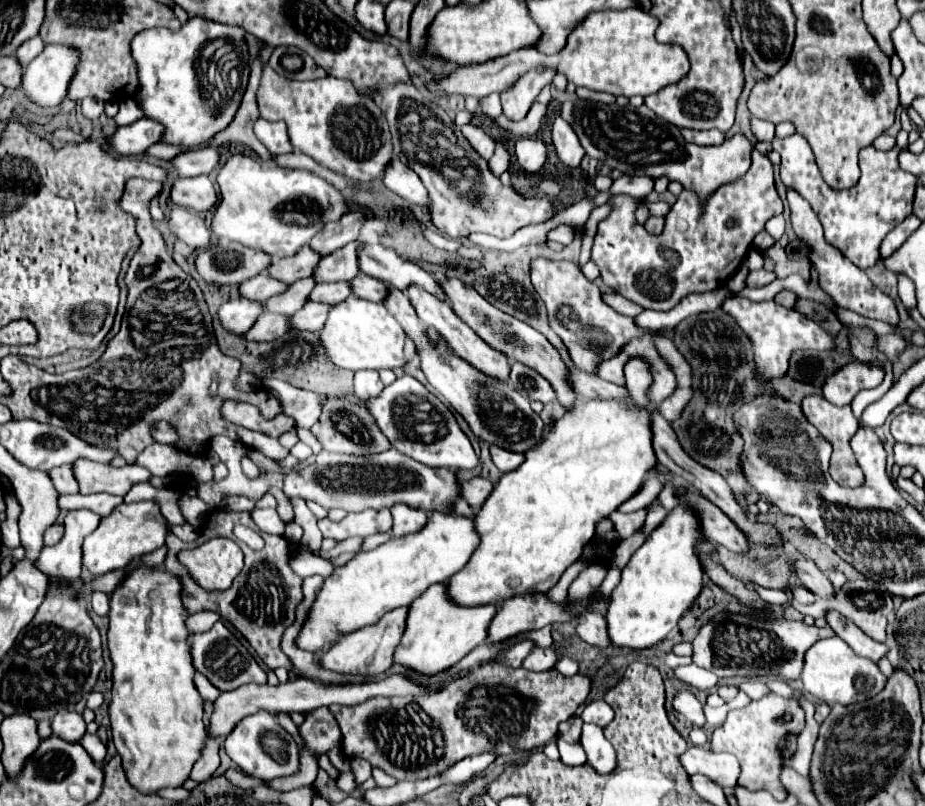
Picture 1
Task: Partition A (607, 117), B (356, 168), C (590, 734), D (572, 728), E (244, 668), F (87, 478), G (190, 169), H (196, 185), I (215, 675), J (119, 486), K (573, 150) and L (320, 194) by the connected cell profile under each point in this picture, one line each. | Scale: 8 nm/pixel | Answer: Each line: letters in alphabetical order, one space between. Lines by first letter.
A
B
C
D
E I
F J
G
H
K
L

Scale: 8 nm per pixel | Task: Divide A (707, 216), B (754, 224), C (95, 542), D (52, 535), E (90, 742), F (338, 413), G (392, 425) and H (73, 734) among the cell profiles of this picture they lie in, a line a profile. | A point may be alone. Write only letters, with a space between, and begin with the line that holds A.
A B
C
D
E
F
G
H

